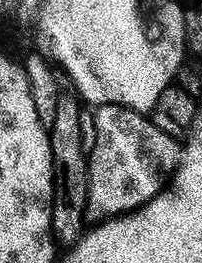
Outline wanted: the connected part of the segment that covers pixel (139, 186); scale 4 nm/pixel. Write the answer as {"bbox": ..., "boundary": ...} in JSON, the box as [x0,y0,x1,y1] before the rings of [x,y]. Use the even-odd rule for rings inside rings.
{"bbox":[87,104,182,220],"boundary":[[[103,104],[92,111],[95,120],[95,148],[89,155],[89,205],[87,207],[94,219],[104,220],[115,218],[118,214],[130,214],[143,204],[151,201],[156,194],[166,189],[167,183],[173,177],[173,171],[181,160],[182,147],[178,139],[167,136],[148,113],[133,110],[129,106],[119,104]]]}

